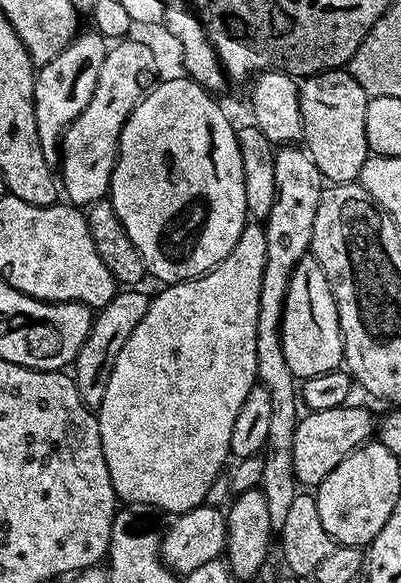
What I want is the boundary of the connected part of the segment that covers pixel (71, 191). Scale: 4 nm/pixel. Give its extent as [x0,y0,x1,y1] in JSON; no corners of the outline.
[58,38,157,206]

